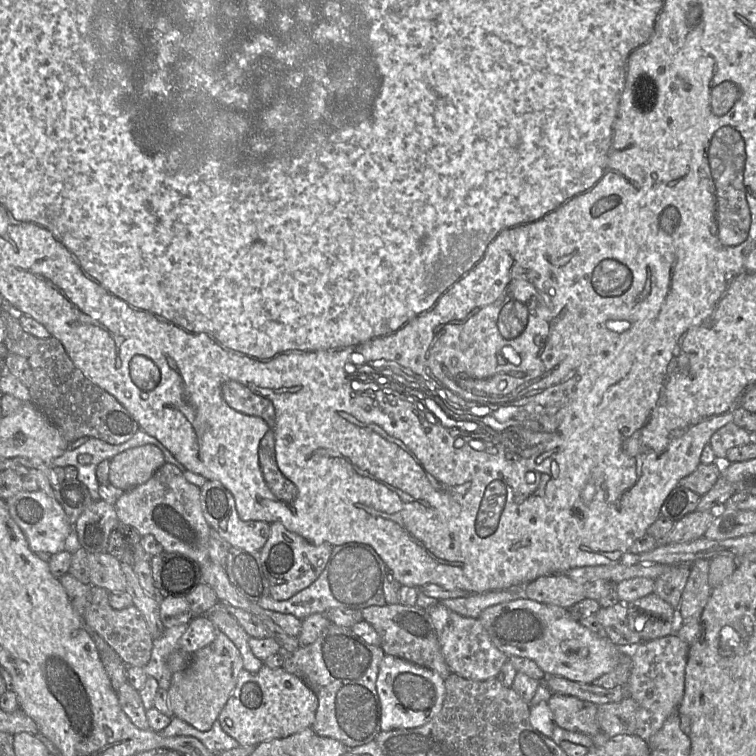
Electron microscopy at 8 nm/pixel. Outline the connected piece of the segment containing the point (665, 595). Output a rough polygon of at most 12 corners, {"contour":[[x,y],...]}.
{"contour":[[688,564],[668,565],[654,593],[677,609],[690,574]]}

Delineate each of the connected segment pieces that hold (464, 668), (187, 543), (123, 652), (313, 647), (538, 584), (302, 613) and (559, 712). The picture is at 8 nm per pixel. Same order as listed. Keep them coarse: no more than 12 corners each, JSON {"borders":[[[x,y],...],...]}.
{"borders":[[[428,610],[451,672],[496,678],[508,656],[479,619]],[[173,464],[116,501],[119,523],[203,565],[200,488]],[[90,587],[84,622],[127,666],[144,668],[154,644],[134,605]],[[330,623],[283,669],[318,698],[312,725],[356,747],[381,732],[386,654]],[[565,574],[525,585],[525,599],[565,609],[584,598]],[[370,545],[332,547],[287,600],[257,604],[300,620],[385,606],[385,562]],[[552,694],[556,726],[590,737],[600,732],[597,705]]]}

